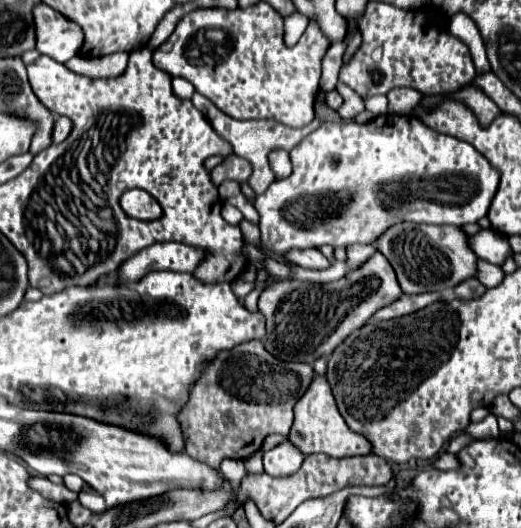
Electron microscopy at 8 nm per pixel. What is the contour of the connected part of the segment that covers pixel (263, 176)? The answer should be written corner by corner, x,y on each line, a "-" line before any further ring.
194,93
194,95
192,95
192,103
198,105
198,109
200,109
200,111
208,117
208,121
212,123
212,127
232,145
234,153
236,153
238,157
244,157
244,159
248,159
248,161
252,163
254,173
252,173
248,184
256,195
265,192
266,189
268,189
268,185
276,179
274,173
272,173
272,169
270,169
270,165
268,165
268,161
266,161
266,157
268,157
268,153
270,153
272,149
292,149
294,145
298,145
298,141
302,141
302,137
310,135
314,129
318,129
320,125
330,123
330,121
334,121
334,123
352,123
352,119
342,119
342,117
338,115
338,111
330,109
330,107
328,107
326,103
322,103
322,101
316,103
316,117
314,117
314,121
312,121
310,125
306,125
306,127
300,127
300,129
292,129
292,127
280,125
278,121
272,121
272,119
240,121
240,119
234,119
234,117
226,117
226,113
222,113
210,99
202,97
200,93

